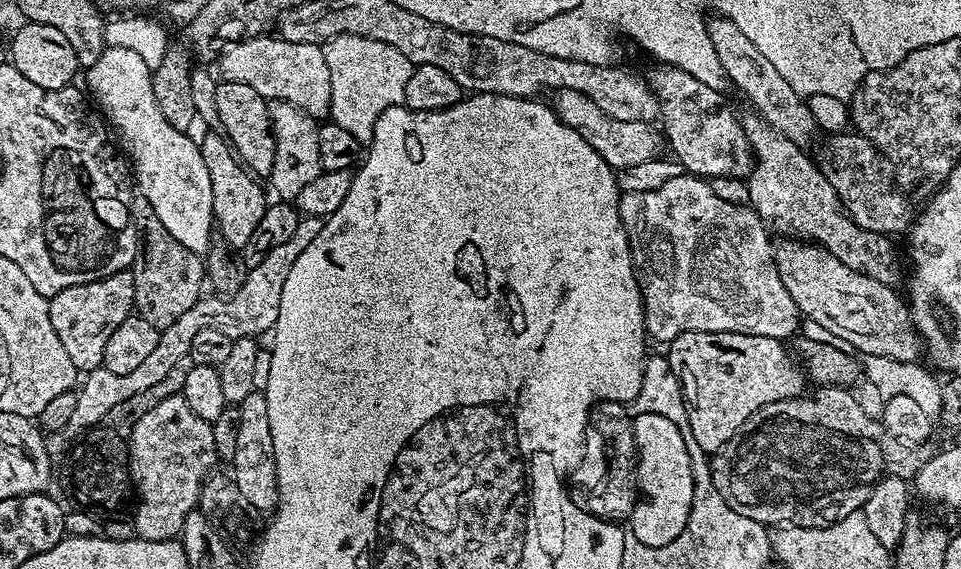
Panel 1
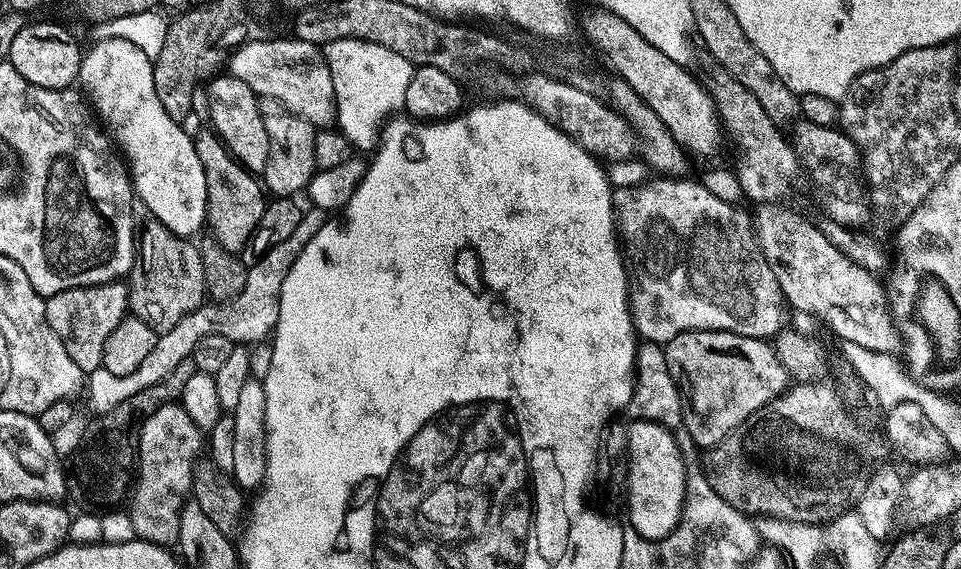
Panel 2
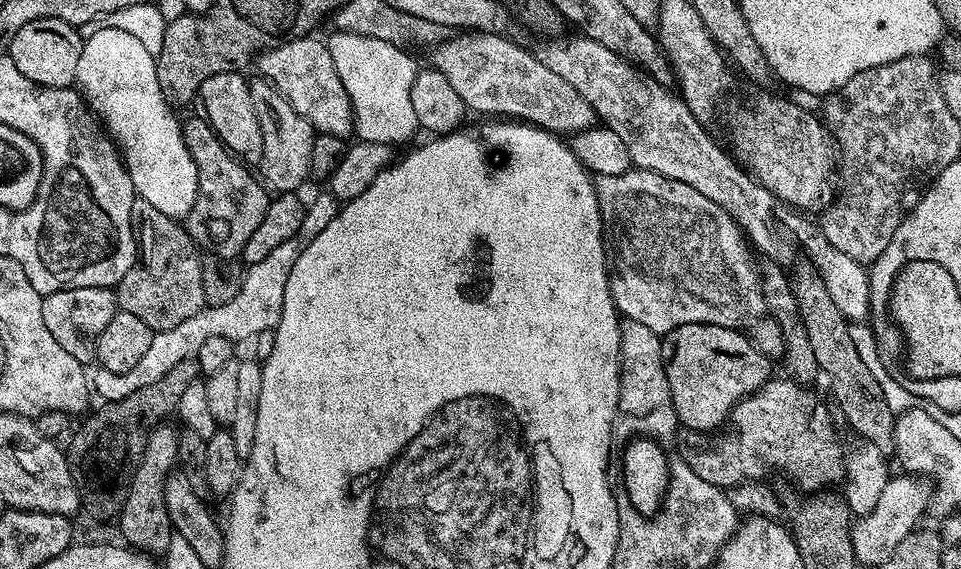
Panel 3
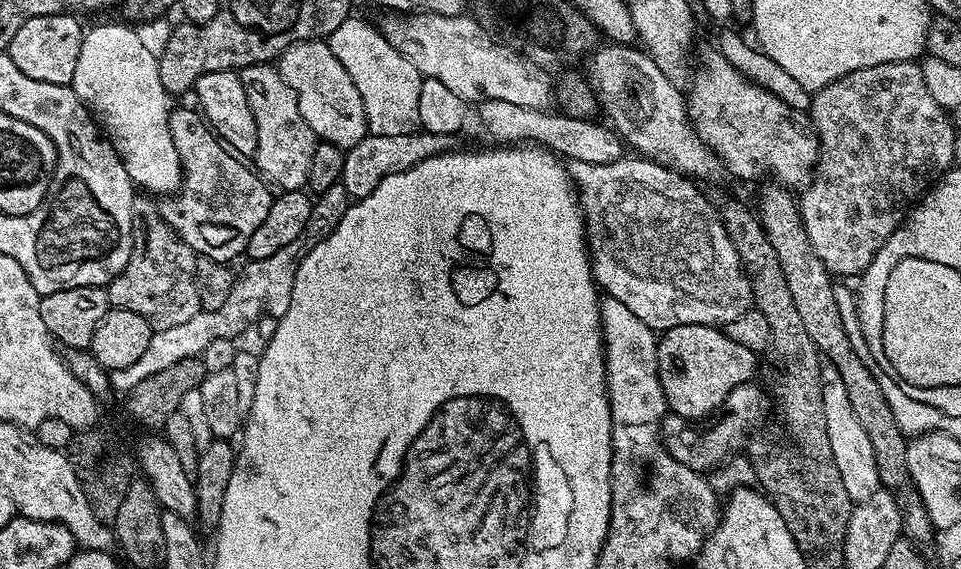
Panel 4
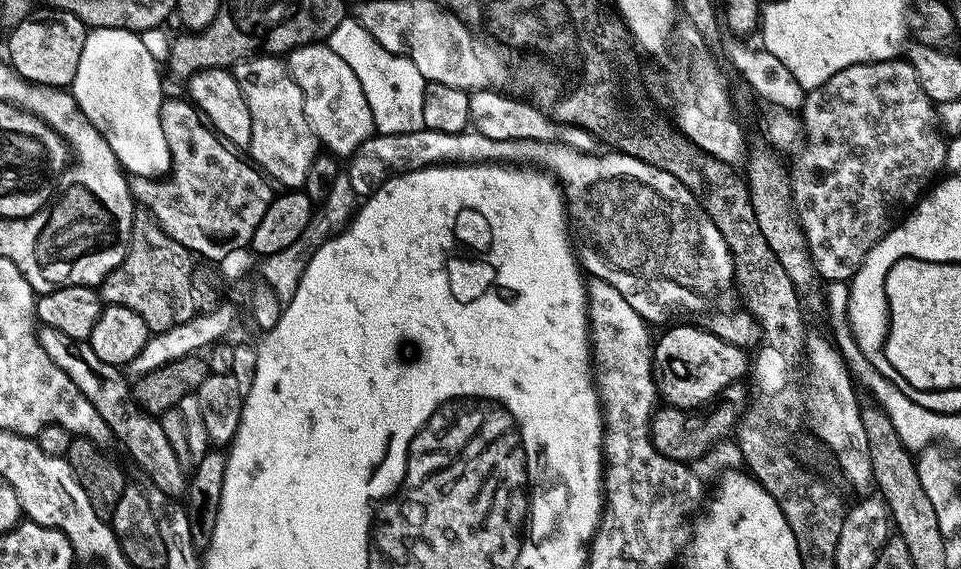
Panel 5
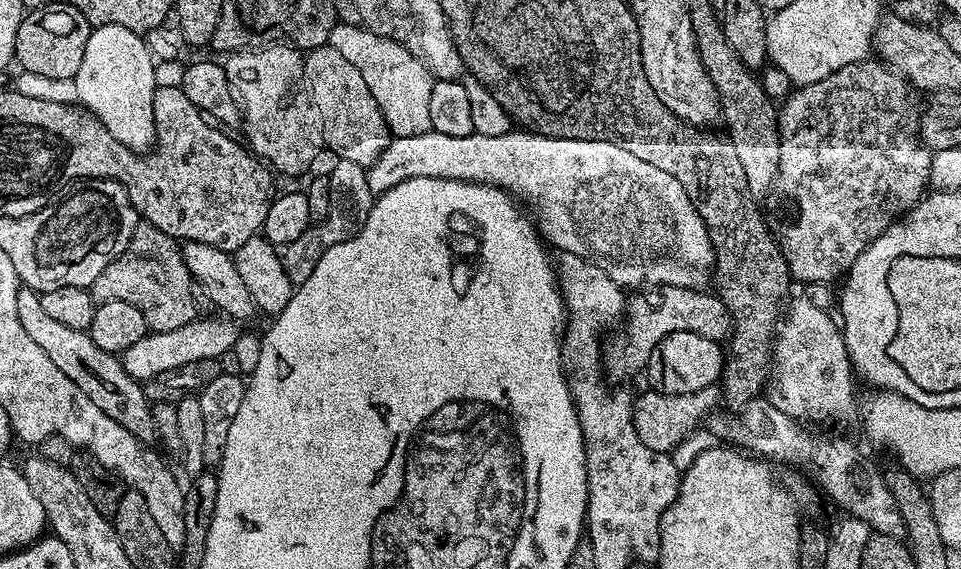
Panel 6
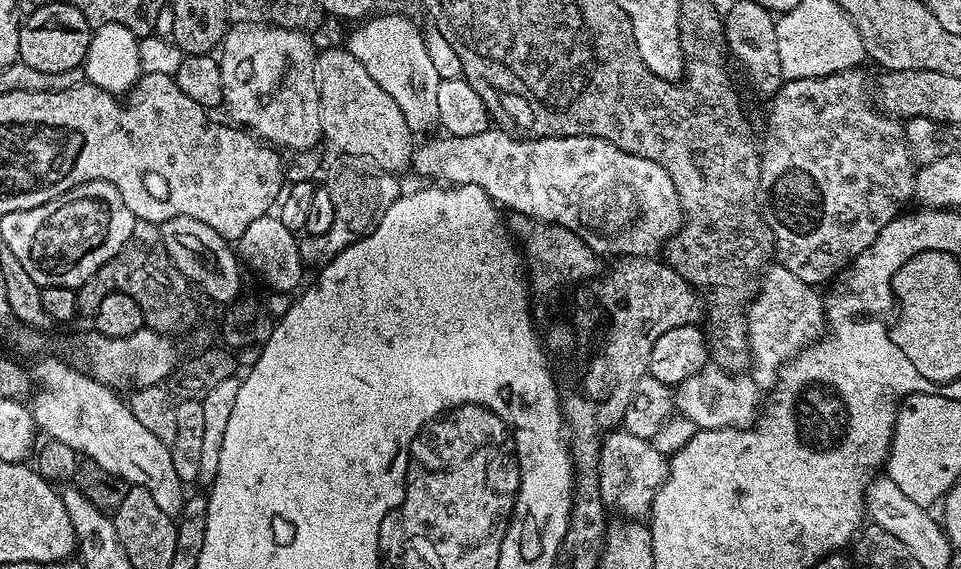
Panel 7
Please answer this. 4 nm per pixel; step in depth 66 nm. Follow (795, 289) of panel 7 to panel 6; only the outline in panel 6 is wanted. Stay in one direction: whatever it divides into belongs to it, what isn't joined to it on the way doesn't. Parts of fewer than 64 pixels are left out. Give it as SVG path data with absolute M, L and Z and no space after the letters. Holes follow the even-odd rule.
M808 298L796 299L788 314L788 321L781 330L779 327L772 348L772 367L764 398L772 406L778 406L778 410L789 414L801 412L808 416L812 404L816 404L818 419L846 419L856 400L856 392L852 389L854 369L837 321L835 324L826 311Z

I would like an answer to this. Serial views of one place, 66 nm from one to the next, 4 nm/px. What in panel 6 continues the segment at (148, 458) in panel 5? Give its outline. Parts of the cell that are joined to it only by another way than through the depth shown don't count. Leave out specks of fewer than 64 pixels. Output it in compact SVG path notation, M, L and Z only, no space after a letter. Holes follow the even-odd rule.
M21 286L18 290L18 319L22 322L22 330L26 330L32 341L42 346L42 350L46 350L50 362L54 362L96 406L110 414L110 418L126 426L126 430L145 442L157 435L152 417L153 405L144 395L143 387L123 368L119 355L94 346L87 331L71 329L65 323L53 319L52 315L46 314L41 293L33 288Z

